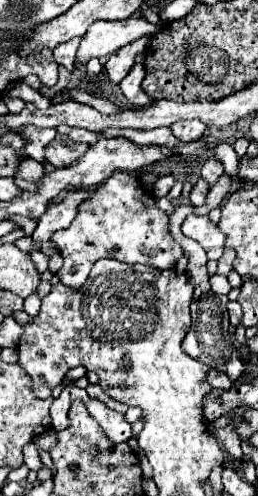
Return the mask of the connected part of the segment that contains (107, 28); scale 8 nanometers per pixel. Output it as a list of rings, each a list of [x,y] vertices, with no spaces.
[[[130,17],[126,21],[96,21],[90,25],[86,37],[82,37],[76,59],[88,61],[90,57],[110,57],[120,47],[140,37],[152,37],[158,31],[158,25],[148,23],[142,17]]]

